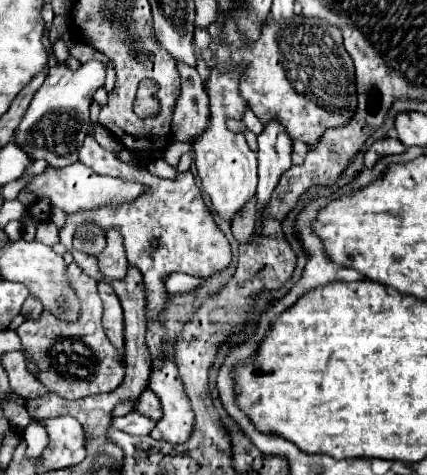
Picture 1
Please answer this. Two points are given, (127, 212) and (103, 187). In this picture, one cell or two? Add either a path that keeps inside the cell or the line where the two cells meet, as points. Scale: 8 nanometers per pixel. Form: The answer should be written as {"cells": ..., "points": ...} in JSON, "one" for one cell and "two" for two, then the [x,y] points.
{"cells":"two","points":[[87,210],[107,204],[130,202],[132,199],[139,197],[143,193],[143,189]]}

